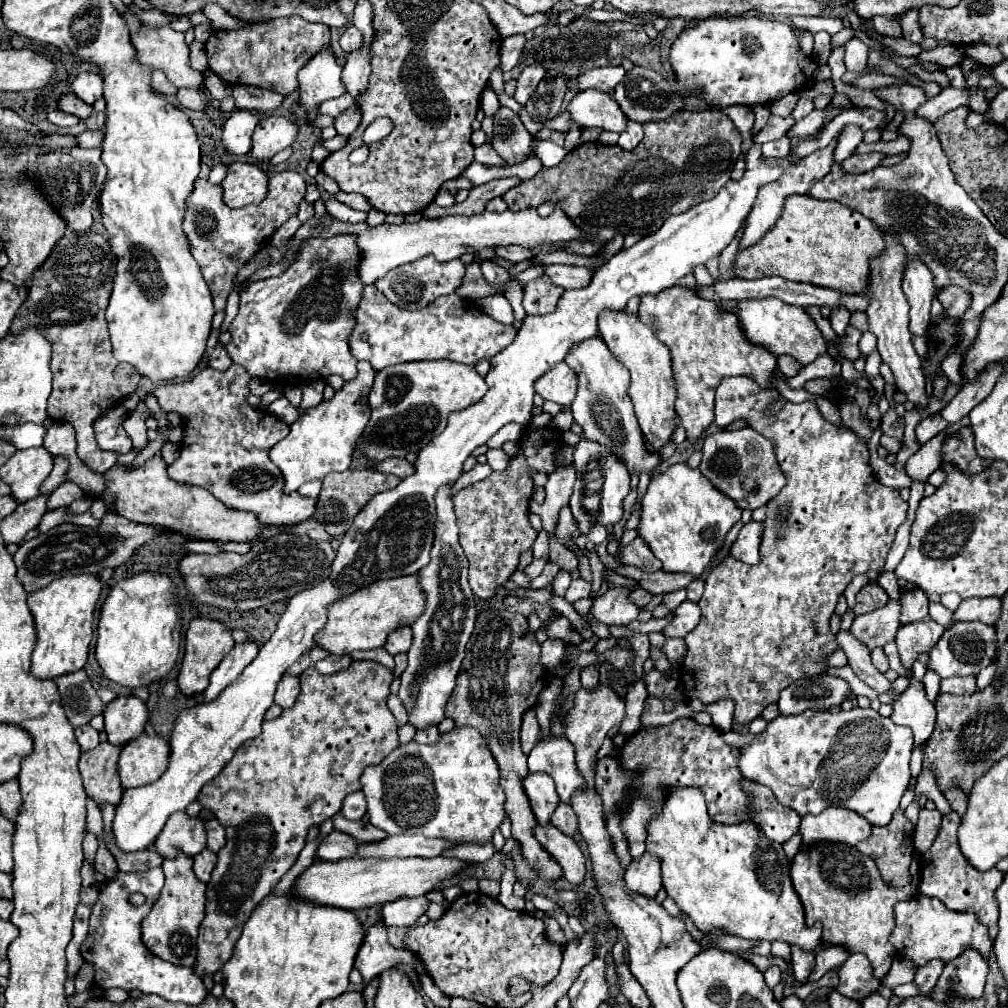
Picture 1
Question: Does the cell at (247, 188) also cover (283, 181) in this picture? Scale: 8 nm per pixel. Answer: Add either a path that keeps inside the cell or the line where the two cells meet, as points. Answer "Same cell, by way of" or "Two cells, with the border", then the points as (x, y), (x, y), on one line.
Two cells, with the border (221, 185), (224, 204), (227, 204), (229, 207), (236, 209), (256, 205), (267, 196), (267, 174)

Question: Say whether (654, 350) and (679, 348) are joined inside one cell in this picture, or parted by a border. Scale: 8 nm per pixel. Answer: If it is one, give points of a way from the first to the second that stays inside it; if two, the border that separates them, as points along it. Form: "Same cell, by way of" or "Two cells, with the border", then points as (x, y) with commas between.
Two cells, with the border (637, 314), (644, 324), (651, 326), (655, 330), (656, 338), (670, 349), (676, 383), (675, 411), (679, 418), (678, 424)

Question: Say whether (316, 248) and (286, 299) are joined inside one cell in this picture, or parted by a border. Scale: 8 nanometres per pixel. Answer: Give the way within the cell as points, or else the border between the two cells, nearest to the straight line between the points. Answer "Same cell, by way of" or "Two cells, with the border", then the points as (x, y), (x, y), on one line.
Same cell, by way of (311, 271), (293, 291)

